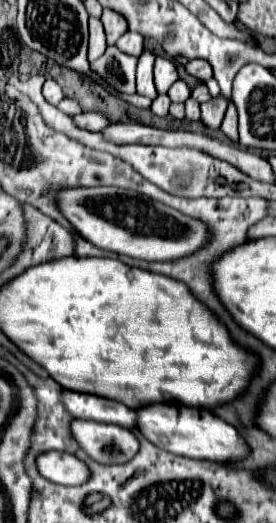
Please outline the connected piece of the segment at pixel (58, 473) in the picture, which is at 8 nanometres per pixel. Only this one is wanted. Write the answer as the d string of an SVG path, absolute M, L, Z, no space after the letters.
M42 452L36 456L36 468L46 480L64 486L78 486L88 480L88 468L74 454L66 452Z

